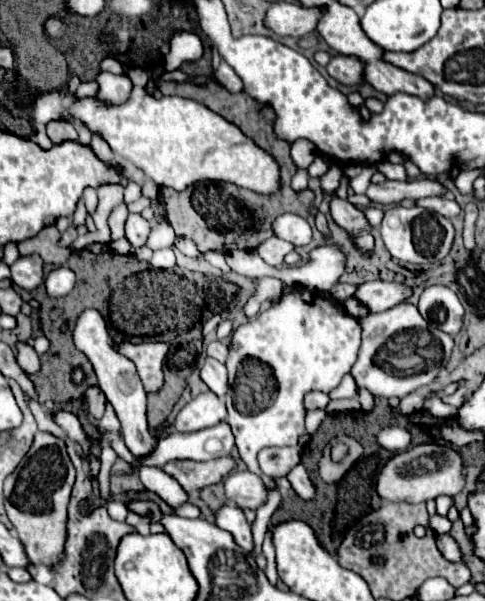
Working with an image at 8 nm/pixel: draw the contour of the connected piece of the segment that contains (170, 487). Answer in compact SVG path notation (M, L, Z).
M139 466L139 476L143 486L149 492L155 492L161 500L165 500L171 508L179 508L181 504L187 502L187 492L179 486L179 482L175 478L171 478L165 470L155 468L155 466Z

